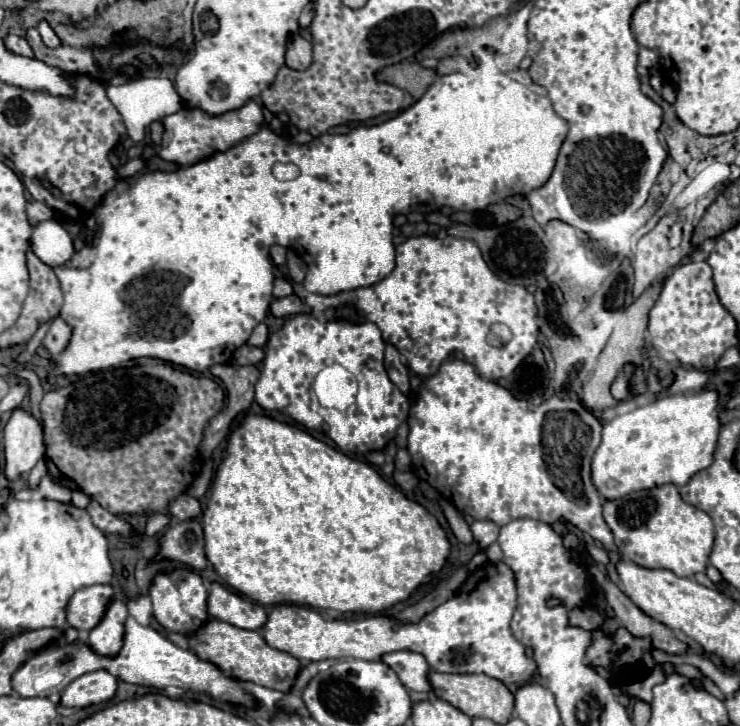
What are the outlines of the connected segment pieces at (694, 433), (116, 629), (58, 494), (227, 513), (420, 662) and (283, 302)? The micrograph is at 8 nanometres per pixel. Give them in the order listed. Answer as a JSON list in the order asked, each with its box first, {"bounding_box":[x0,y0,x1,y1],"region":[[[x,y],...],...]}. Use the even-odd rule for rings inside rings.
[{"bounding_box":[592,392,718,500],"region":[[[716,392],[660,398],[602,424],[602,442],[592,456],[592,482],[606,500],[618,500],[636,490],[662,484],[682,486],[690,476],[712,464],[718,432]]]},{"bounding_box":[88,600,128,656],"region":[[[112,600],[102,622],[90,630],[88,646],[100,656],[118,656],[124,644],[124,622],[128,618],[126,602]]]},{"bounding_box":[38,476,70,502],"region":[[[44,476],[40,486],[38,486],[38,494],[46,500],[58,500],[58,502],[70,502],[70,490],[66,486],[56,484],[50,476]]]},{"bounding_box":[202,413,450,614],"region":[[[246,413],[242,422],[230,432],[226,444],[226,456],[216,468],[212,494],[208,498],[206,508],[202,510],[202,528],[206,528],[206,558],[212,562],[218,576],[246,598],[264,606],[300,604],[310,608],[332,608],[342,614],[382,612],[392,604],[406,600],[420,584],[426,584],[432,574],[440,572],[440,568],[444,566],[450,554],[450,542],[444,530],[440,528],[440,524],[436,522],[436,518],[424,506],[408,500],[400,488],[386,482],[370,464],[342,454],[332,446],[324,444],[322,440],[316,440],[308,432],[292,424],[278,422],[265,414]]]},{"bounding_box":[382,652,432,692],"region":[[[390,652],[382,656],[382,660],[394,668],[398,678],[408,690],[416,692],[432,692],[432,684],[428,680],[430,666],[426,664],[426,658],[416,652]]]},{"bounding_box":[270,294,310,318],"region":[[[290,294],[284,298],[273,298],[270,302],[270,312],[276,318],[284,318],[284,316],[300,314],[300,312],[310,312],[310,308],[296,294]]]}]

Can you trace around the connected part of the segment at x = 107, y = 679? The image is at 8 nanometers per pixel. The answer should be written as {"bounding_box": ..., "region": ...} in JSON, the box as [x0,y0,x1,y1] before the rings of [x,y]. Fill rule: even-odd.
{"bounding_box":[60,670,118,708],"region":[[[108,670],[88,672],[68,684],[68,688],[60,696],[60,706],[84,708],[92,704],[102,704],[114,698],[116,688],[118,688],[118,680]]]}

